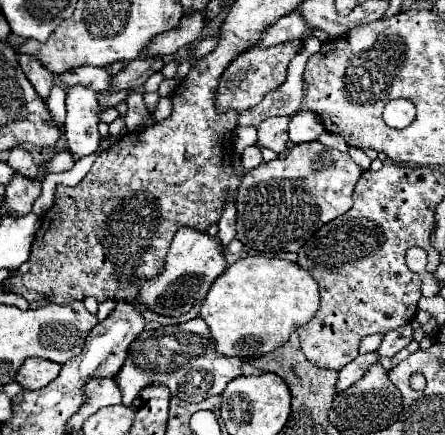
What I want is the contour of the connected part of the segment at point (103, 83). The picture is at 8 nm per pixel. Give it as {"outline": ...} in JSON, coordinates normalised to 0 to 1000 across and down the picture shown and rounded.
{"outline":[[[175,154],[135,172],[135,186],[153,200],[162,195],[202,195],[216,209],[252,205],[252,172],[234,154]]]}

